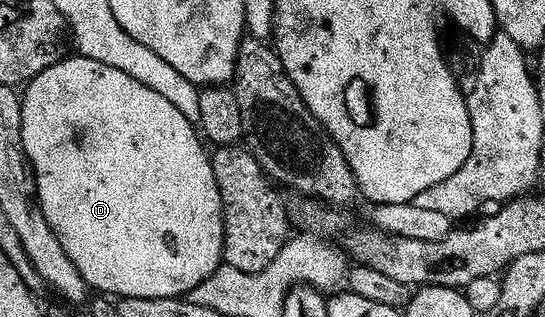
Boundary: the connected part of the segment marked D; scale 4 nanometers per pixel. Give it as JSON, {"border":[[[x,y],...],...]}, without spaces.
{"border":[[[75,54],[60,60],[32,80],[26,85],[21,99],[23,145],[35,178],[39,204],[43,207],[49,226],[53,226],[53,234],[57,234],[61,246],[65,246],[65,254],[73,258],[73,266],[77,266],[81,278],[85,278],[88,289],[95,291],[96,288],[99,294],[124,300],[177,300],[190,297],[191,292],[210,279],[217,269],[224,267],[227,231],[223,225],[223,199],[217,186],[217,178],[213,174],[211,156],[203,149],[204,141],[196,125],[189,118],[185,118],[185,114],[181,114],[181,110],[177,110],[177,106],[173,106],[169,98],[161,98],[157,90],[149,90],[149,86],[137,82],[137,78],[129,78],[129,74],[121,74],[121,70],[113,70],[113,66],[105,66],[101,62],[93,62]]]}

